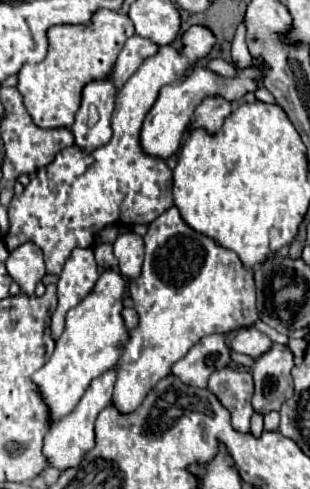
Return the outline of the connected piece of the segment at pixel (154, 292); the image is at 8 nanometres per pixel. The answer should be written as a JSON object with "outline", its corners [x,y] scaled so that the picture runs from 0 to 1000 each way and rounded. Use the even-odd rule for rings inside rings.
{"outline":[[[555,421],[523,442],[510,442],[465,483],[471,499],[471,528],[458,544],[458,560],[445,573],[426,573],[413,581],[419,605],[432,613],[432,630],[445,638],[445,667],[432,675],[413,675],[413,699],[394,712],[394,728],[374,744],[374,785],[368,785],[368,810],[355,826],[381,834],[394,847],[432,843],[465,810],[490,798],[490,789],[535,773],[548,765],[548,753],[561,740],[574,740],[600,720],[671,683],[716,683],[735,675],[755,675],[787,663],[826,663],[832,675],[858,681],[881,701],[929,706],[932,693],[832,654],[826,638],[826,585],[813,552],[794,552],[774,536],[774,528],[729,507],[710,507],[690,491],[677,491],[658,479],[639,479],[619,470],[574,438],[574,425]]]}

